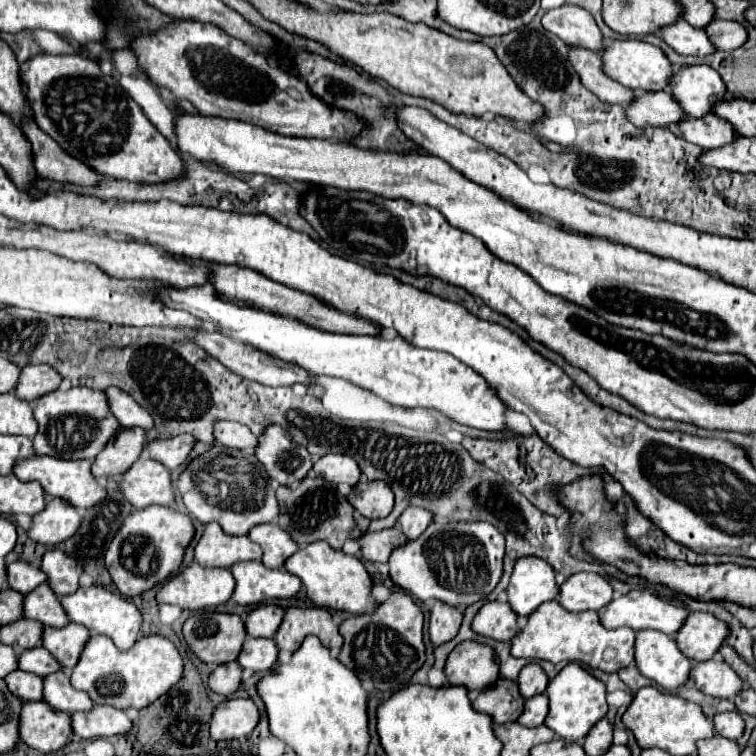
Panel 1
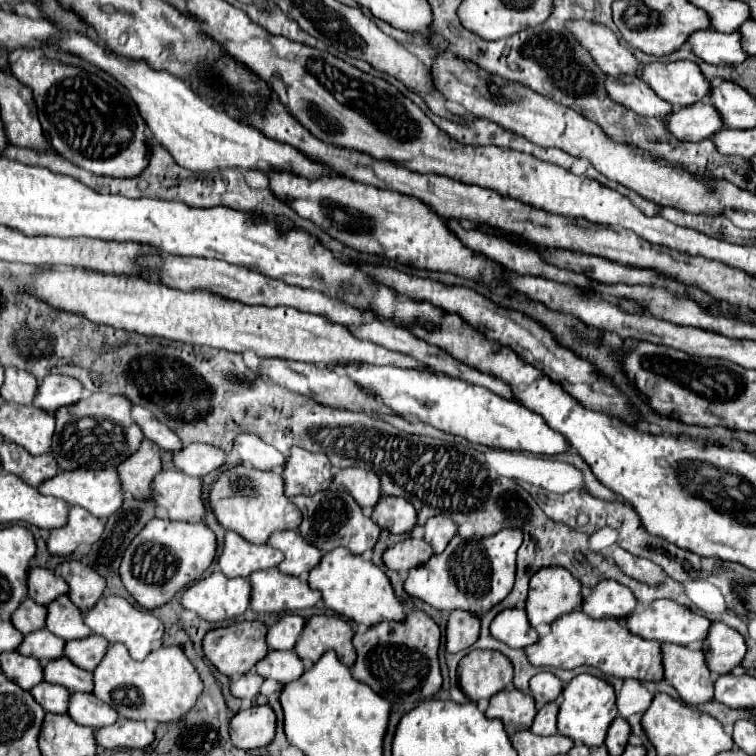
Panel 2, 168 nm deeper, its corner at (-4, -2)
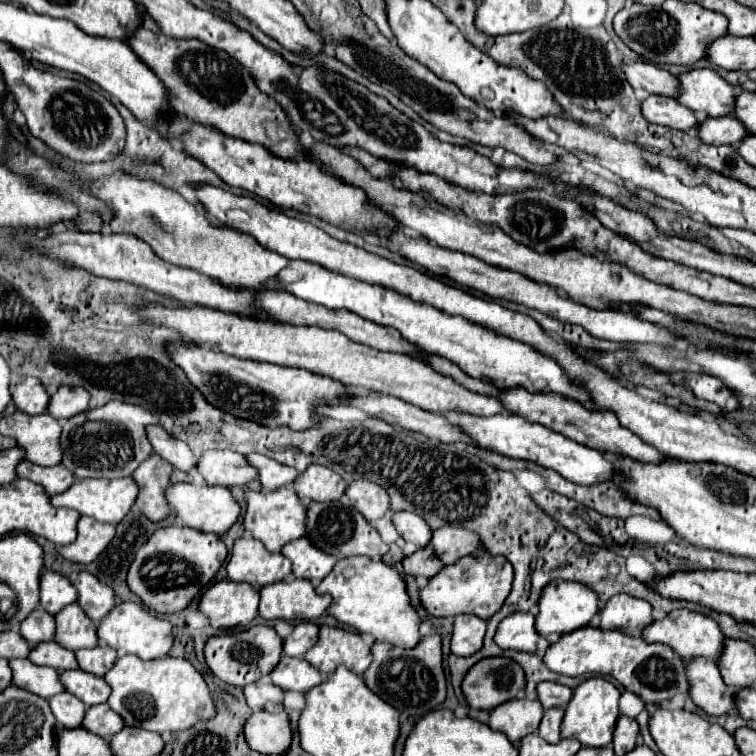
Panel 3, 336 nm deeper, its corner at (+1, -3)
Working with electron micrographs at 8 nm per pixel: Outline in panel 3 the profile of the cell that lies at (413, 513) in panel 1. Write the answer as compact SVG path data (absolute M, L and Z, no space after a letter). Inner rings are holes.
M440 527L440 529L432 531L430 545L434 547L438 559L444 565L450 565L456 559L460 559L462 555L474 555L480 545L480 537L468 529Z

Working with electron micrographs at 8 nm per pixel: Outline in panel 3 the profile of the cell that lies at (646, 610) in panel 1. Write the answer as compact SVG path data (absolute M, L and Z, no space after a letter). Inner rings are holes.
M674 609L664 619L652 621L652 625L644 627L642 639L646 643L658 641L658 643L664 643L664 645L672 647L684 661L688 661L692 657L718 659L718 655L722 651L722 643L724 643L724 635L722 635L722 631L720 631L720 627L716 625L714 619L710 619L702 613L696 613L696 611L688 611L688 609Z

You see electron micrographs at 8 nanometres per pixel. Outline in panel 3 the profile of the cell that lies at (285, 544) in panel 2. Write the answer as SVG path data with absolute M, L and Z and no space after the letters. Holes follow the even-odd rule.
M300 537L282 547L282 553L292 561L292 573L318 585L336 565L336 557L318 551L306 537Z

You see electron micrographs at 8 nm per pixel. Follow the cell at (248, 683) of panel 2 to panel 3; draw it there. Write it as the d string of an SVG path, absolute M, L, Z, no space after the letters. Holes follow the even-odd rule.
M264 677L264 679L258 679L256 683L250 683L248 687L244 687L244 697L246 697L246 703L250 705L252 711L260 711L266 705L266 701L280 703L282 689L272 685L270 677Z

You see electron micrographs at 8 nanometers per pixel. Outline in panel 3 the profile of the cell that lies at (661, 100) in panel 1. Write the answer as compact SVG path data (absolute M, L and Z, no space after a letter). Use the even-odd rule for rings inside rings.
M730 115L724 117L708 117L700 121L700 127L696 127L700 141L708 145L738 145L748 133L744 125Z

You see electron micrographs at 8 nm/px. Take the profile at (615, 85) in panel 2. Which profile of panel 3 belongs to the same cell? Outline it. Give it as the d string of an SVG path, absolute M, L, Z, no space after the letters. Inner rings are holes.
M648 95L640 101L640 111L644 119L650 119L650 123L666 125L680 131L692 129L698 123L692 111L682 107L676 99L668 99L664 95Z

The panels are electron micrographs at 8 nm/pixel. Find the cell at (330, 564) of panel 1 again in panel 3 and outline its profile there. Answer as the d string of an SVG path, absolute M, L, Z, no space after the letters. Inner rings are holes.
M368 557L340 559L336 567L328 573L328 577L320 581L316 591L332 595L332 603L328 607L328 613L332 617L336 617L340 623L354 627L360 633L370 633L376 641L410 649L422 637L418 631L420 619L410 605L404 579L394 567L388 567L382 561L374 561Z

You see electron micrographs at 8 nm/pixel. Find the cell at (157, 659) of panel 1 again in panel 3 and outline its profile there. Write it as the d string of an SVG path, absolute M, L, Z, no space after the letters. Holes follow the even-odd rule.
M122 655L104 675L104 681L112 689L108 707L122 715L124 723L130 727L142 727L156 733L182 731L214 715L214 703L208 685L192 667L192 663L182 657L166 655L156 661L140 661L136 655Z

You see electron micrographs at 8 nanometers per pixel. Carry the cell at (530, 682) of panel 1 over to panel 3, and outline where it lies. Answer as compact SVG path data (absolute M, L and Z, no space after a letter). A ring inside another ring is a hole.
M542 681L536 687L538 691L538 701L542 703L544 709L550 707L566 707L570 697L572 697L572 689L560 683L552 683L552 681Z

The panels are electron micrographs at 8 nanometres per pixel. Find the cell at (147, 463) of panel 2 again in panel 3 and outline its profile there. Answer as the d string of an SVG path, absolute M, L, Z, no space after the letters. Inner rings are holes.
M156 453L144 459L144 463L140 463L140 467L132 473L132 479L136 479L136 485L140 487L140 495L134 505L152 521L162 521L168 515L164 487L170 483L170 473L172 465Z

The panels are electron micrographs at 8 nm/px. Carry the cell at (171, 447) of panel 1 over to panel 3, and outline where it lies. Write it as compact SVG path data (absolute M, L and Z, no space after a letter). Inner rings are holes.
M206 451L196 463L196 471L208 485L222 487L246 485L250 479L256 479L256 469L236 451Z

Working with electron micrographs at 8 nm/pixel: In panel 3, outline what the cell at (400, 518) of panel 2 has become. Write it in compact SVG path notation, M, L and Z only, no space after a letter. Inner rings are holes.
M398 511L392 515L392 523L406 543L414 543L416 547L428 545L432 531L424 523L424 519L420 519L420 515L416 515L412 511Z

